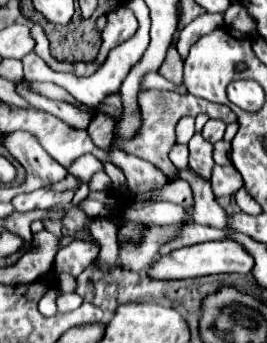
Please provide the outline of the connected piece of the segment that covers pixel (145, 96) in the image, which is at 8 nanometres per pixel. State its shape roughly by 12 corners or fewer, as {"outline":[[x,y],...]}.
{"outline":[[141,90],[140,133],[114,141],[120,149],[152,161],[168,179],[176,167],[176,123],[206,113],[237,121],[226,105],[194,95]]}

